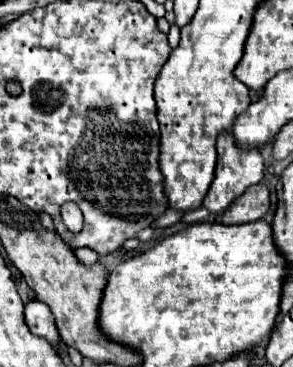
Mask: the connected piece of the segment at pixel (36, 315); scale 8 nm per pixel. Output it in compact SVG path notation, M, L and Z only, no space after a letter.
M38 300L28 302L24 308L24 320L26 320L28 328L32 332L36 332L36 336L44 336L52 346L58 346L60 334L54 324L54 316L46 304L42 304Z

